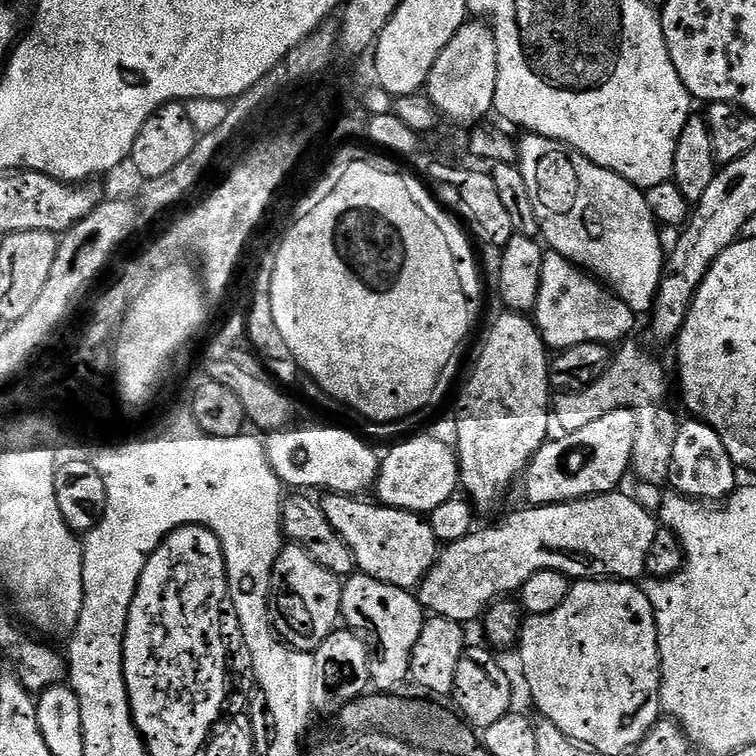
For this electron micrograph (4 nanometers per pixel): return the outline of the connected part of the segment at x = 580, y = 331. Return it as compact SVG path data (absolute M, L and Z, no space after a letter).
M545 251L534 323L549 349L563 350L580 343L612 346L631 337L628 335L636 320L637 313L632 312L630 306L626 306L626 302L609 291L601 281L581 270L562 254Z

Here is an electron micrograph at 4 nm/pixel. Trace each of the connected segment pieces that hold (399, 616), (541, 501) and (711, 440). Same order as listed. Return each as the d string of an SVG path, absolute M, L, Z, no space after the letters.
M353 574L343 581L340 590L340 615L343 623L351 631L355 632L365 644L370 653L371 683L376 684L381 693L388 694L405 679L409 679L412 671L412 655L414 654L414 642L418 642L418 634L422 634L426 619L426 609L420 604L419 599L409 589L390 586L378 578L370 578L363 574Z
M633 408L610 410L582 430L561 435L561 440L550 438L532 456L524 469L522 485L532 506L563 504L569 500L583 500L590 496L603 496L621 487L624 475L629 475L634 446L638 442L640 423Z
M695 418L681 423L674 438L674 454L670 462L667 483L672 484L671 491L681 496L689 496L691 500L701 502L720 502L732 495L738 487L736 481L738 469L730 458L726 446L722 446L722 438L718 430L714 430L705 422Z

